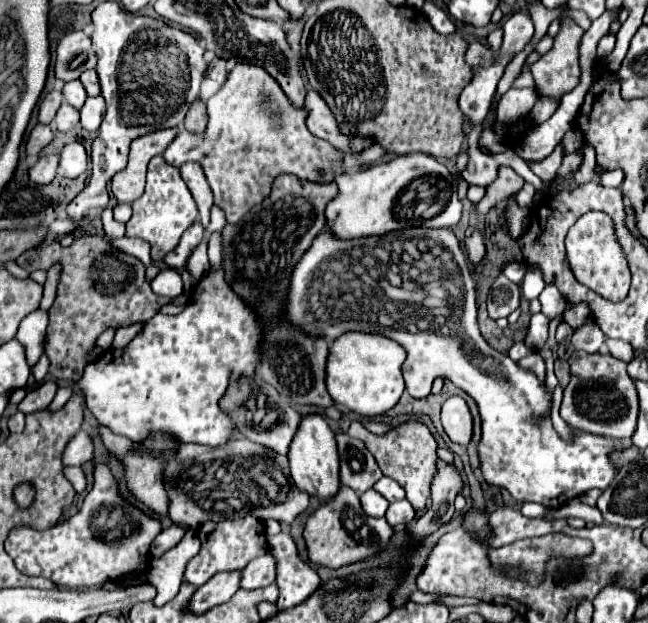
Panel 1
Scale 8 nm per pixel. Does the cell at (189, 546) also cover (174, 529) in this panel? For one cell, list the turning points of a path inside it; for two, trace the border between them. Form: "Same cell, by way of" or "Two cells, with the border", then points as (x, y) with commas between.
Two cells, with the border (150, 559), (161, 557), (166, 551), (169, 551), (171, 550), (171, 548), (174, 548), (183, 539), (183, 536), (187, 533), (188, 529)

